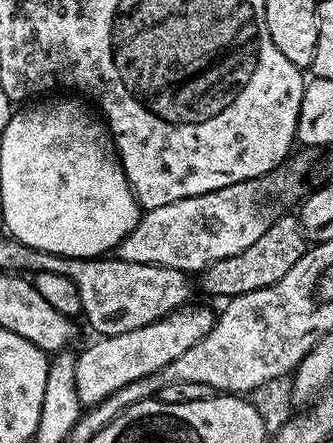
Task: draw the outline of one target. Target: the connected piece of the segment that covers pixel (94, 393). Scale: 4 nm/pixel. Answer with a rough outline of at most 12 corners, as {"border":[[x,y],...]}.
{"border":[[181,306],[79,350],[79,402],[104,401],[163,371],[209,333],[208,308]]}

